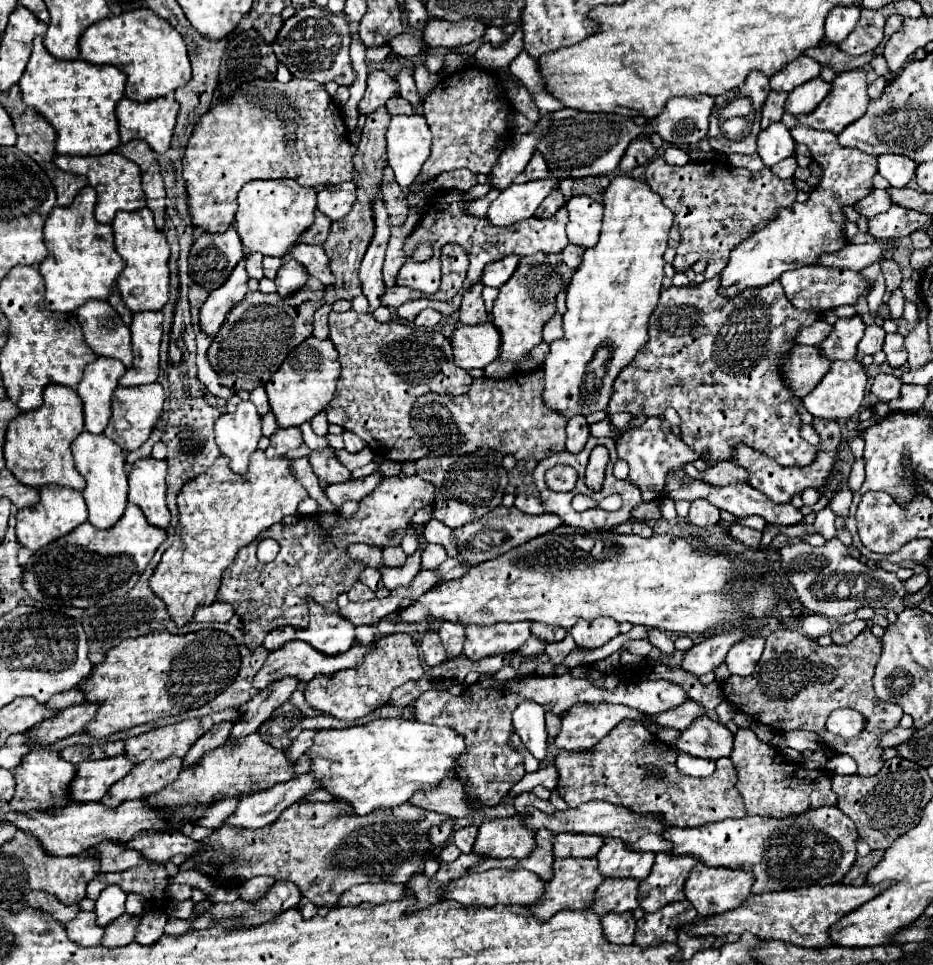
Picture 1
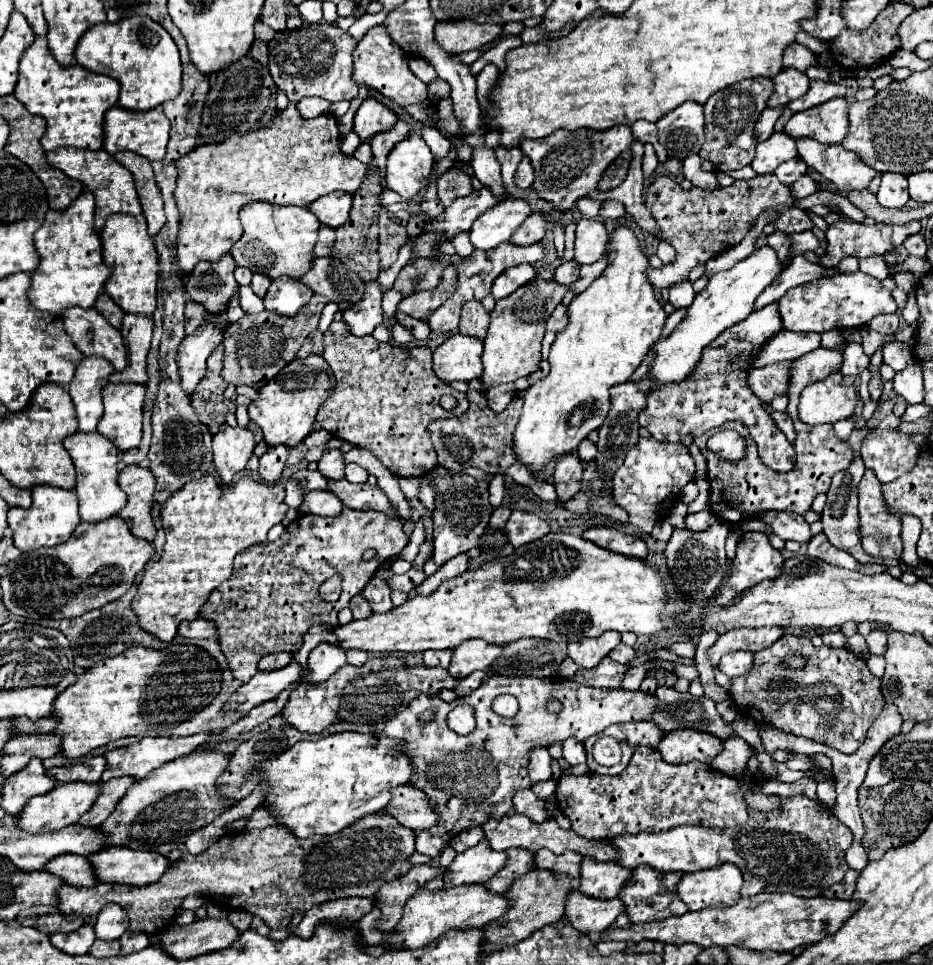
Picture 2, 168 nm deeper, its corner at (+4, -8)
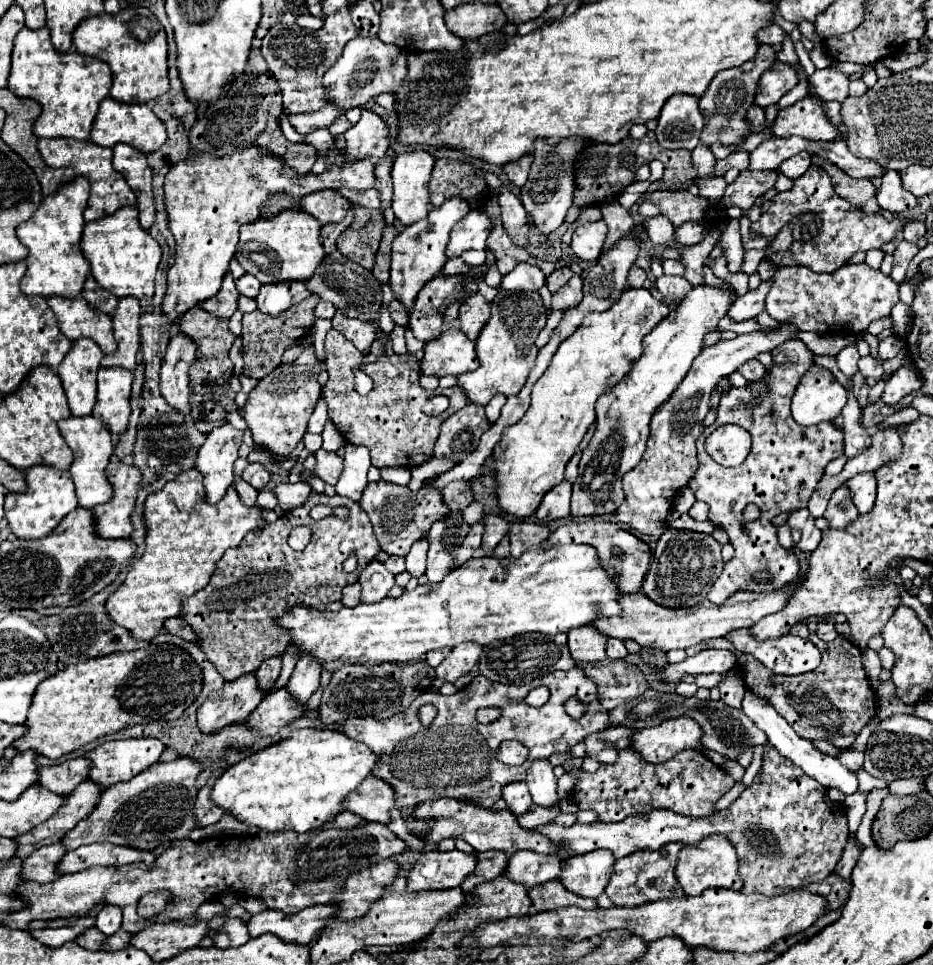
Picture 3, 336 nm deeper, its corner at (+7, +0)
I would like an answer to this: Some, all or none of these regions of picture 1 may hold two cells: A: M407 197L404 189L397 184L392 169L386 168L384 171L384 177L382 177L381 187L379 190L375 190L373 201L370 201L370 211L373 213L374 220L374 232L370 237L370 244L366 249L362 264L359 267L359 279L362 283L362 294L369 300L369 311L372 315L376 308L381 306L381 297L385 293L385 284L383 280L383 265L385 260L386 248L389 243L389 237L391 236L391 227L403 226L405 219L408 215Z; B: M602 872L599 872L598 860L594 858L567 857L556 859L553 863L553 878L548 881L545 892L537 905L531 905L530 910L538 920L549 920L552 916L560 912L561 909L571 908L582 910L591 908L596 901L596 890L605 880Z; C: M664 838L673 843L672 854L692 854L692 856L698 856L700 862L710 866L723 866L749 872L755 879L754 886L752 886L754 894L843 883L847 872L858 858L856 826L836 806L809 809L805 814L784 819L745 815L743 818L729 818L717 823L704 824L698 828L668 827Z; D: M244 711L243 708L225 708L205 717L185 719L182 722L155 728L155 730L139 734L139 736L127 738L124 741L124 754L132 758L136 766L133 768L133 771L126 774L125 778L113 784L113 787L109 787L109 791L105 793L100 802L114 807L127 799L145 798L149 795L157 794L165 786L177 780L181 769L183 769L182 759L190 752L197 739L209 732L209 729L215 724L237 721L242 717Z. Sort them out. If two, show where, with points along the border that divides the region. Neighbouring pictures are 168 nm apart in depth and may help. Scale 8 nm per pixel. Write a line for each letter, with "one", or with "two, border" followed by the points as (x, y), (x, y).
A: two, border (378, 190), (383, 196), (388, 220), (392, 226)
B: one
C: one
D: two, border (181, 759), (173, 754), (162, 760), (148, 758), (136, 763)

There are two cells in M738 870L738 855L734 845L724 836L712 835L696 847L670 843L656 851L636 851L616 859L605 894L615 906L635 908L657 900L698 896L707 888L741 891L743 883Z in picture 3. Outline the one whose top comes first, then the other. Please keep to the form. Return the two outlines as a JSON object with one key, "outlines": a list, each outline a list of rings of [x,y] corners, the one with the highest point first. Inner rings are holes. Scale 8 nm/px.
{"outlines":[[[[712,835],[706,837],[699,846],[683,846],[680,849],[674,875],[685,895],[698,896],[707,888],[714,887],[741,891],[743,883],[738,870],[738,855],[734,845],[724,836]]],[[[670,843],[656,851],[636,851],[629,856],[616,859],[612,877],[605,890],[606,896],[614,902],[615,906],[621,908],[635,908],[657,900],[682,898],[685,896],[684,891],[674,875],[678,854],[682,847],[680,843]]]]}

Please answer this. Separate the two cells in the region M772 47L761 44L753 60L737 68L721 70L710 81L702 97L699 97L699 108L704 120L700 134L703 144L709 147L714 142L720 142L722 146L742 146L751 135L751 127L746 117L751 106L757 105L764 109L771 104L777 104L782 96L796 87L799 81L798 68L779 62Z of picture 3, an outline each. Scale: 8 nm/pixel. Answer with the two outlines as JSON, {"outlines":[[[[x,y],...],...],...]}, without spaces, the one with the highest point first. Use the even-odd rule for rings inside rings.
{"outlines":[[[[761,44],[753,60],[738,66],[721,70],[710,84],[702,97],[699,97],[699,108],[703,116],[704,126],[700,134],[700,141],[706,146],[712,146],[714,142],[720,142],[722,146],[740,147],[746,138],[751,135],[750,124],[747,123],[746,114],[751,106],[755,105],[755,96],[758,89],[760,77],[765,75],[772,63],[777,60],[777,54],[773,46]]],[[[778,59],[775,60],[758,81],[755,105],[764,109],[771,104],[777,104],[782,96],[792,91],[798,84],[797,69],[790,67],[790,64],[779,62]]]]}

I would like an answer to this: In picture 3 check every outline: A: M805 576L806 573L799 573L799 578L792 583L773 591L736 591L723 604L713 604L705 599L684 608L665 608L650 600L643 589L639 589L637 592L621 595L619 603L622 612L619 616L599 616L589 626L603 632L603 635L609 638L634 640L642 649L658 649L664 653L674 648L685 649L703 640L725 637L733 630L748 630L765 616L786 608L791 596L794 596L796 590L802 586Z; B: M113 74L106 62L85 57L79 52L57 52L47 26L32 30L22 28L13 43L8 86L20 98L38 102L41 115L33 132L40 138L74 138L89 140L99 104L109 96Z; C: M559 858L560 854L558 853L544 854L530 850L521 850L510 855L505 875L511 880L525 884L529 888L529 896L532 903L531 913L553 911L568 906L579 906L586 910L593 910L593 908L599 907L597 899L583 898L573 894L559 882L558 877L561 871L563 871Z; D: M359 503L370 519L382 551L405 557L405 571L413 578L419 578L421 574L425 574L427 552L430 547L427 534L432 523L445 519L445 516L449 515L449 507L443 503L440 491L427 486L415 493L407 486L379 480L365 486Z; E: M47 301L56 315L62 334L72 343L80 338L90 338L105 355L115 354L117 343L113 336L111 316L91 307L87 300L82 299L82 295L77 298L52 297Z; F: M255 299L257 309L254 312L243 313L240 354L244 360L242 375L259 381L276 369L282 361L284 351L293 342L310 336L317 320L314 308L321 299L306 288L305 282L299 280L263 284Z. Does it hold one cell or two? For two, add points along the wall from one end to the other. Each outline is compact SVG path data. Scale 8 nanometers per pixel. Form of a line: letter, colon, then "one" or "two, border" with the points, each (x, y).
A: one
B: one
C: two, border (557, 878), (543, 883), (529, 888)
D: two, border (426, 537), (419, 538), (409, 548), (405, 556)
E: one
F: two, border (311, 295), (276, 315), (270, 315), (260, 309), (256, 309)

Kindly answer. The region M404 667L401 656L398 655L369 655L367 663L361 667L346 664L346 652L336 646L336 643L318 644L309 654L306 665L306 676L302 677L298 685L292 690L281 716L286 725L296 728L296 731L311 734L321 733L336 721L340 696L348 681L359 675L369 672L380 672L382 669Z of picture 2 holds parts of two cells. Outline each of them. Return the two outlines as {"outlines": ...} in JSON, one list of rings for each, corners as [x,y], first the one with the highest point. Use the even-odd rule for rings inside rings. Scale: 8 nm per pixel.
{"outlines":[[[[336,643],[318,644],[309,654],[306,665],[306,676],[301,681],[308,684],[319,684],[328,680],[346,663],[346,652]]],[[[369,655],[367,663],[361,667],[346,664],[332,674],[328,680],[319,684],[308,684],[302,681],[292,690],[285,707],[282,708],[281,716],[285,719],[286,725],[296,728],[296,731],[311,734],[312,732],[321,733],[336,721],[340,696],[344,691],[348,681],[359,675],[369,672],[380,672],[382,669],[395,669],[404,667],[401,656],[398,655]]]]}

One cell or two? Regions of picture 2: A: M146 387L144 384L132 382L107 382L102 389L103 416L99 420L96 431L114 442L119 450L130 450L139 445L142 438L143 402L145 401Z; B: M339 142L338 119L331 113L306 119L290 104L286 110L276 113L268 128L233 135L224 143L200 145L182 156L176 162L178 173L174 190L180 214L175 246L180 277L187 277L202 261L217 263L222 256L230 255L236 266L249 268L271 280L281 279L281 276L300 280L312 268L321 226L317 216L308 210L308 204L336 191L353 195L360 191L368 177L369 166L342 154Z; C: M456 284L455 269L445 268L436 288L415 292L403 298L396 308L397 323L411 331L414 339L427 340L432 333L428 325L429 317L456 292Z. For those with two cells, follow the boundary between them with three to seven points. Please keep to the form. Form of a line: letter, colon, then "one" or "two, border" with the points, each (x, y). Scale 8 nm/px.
A: one
B: two, border (307, 207), (267, 202), (249, 203), (239, 212), (242, 233), (230, 248), (230, 254)
C: two, border (398, 312), (404, 312), (427, 323)

